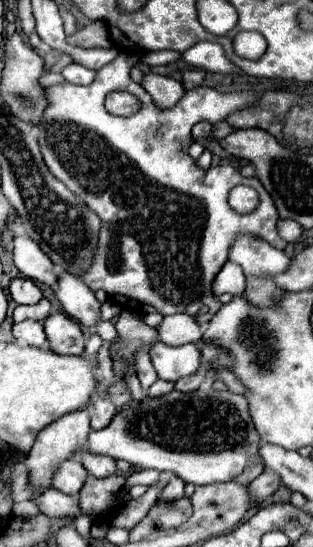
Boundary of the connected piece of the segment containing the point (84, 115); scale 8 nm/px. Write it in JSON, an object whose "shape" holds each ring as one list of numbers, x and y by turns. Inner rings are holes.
{"shape":[[120,54,97,71,90,86,76,86,70,82,48,86,44,90,48,104,40,122,36,124,40,152,48,170,60,182,64,182,74,196,82,198,82,202,102,220,92,264,82,276,84,282,94,292,104,290,108,296,118,298,116,302,120,306,128,306,132,300,132,304,152,306,164,316,182,312,192,316,198,324,208,324,222,308,222,302,212,294,212,282,228,260,228,250,236,236,252,234,278,250,284,250,286,242,276,232,276,206,256,176,246,178,231,165,219,165,204,172,184,150,192,142,190,130,194,124,200,120,226,120,230,114,256,104,262,92,240,90,222,94,214,88,200,86,186,90,184,98,174,108,158,110,150,94,130,78,130,68,136,62,136,56],[106,90,128,90,140,100,140,110,126,118,108,114,104,108,104,98,108,94],[238,184,248,184,260,194,260,206,250,214,238,214,228,204,230,190]]}

